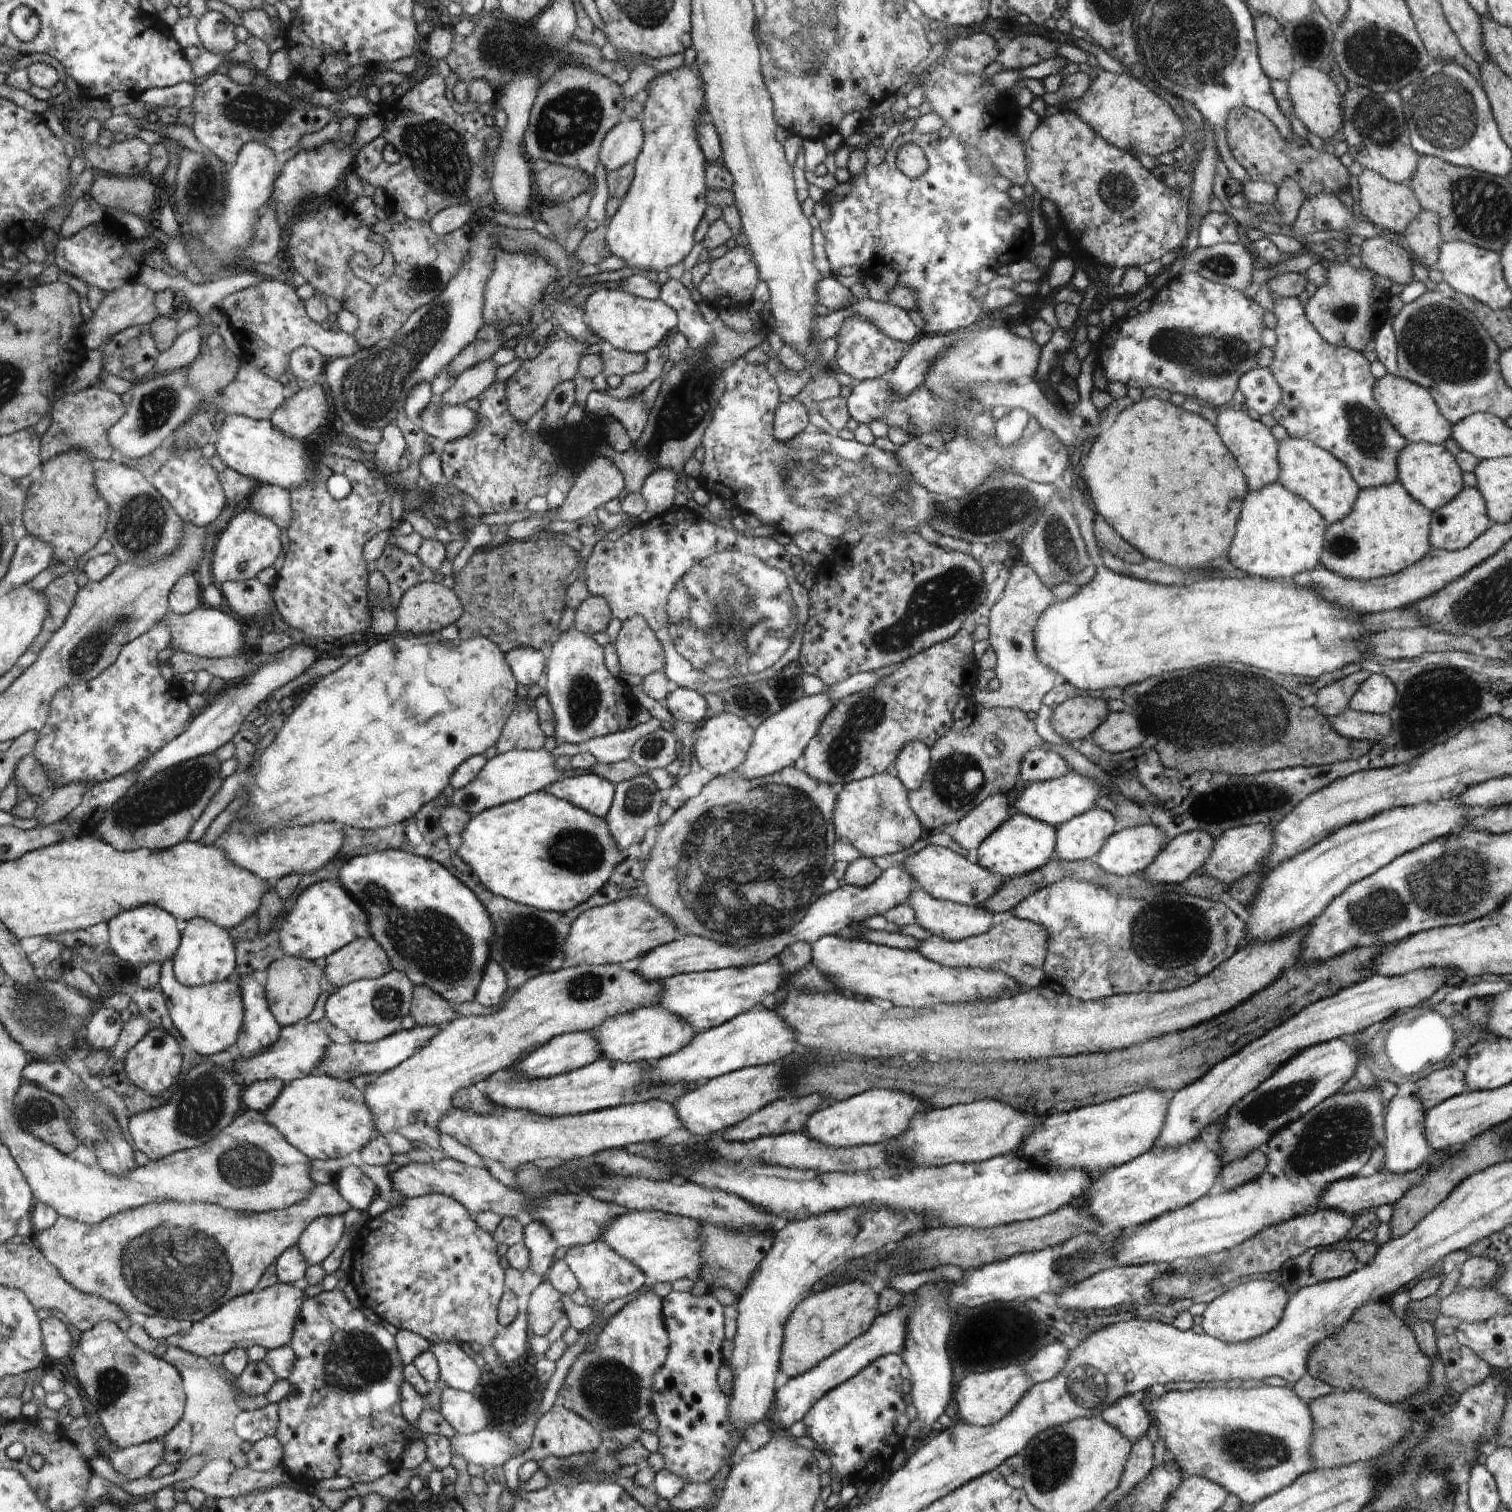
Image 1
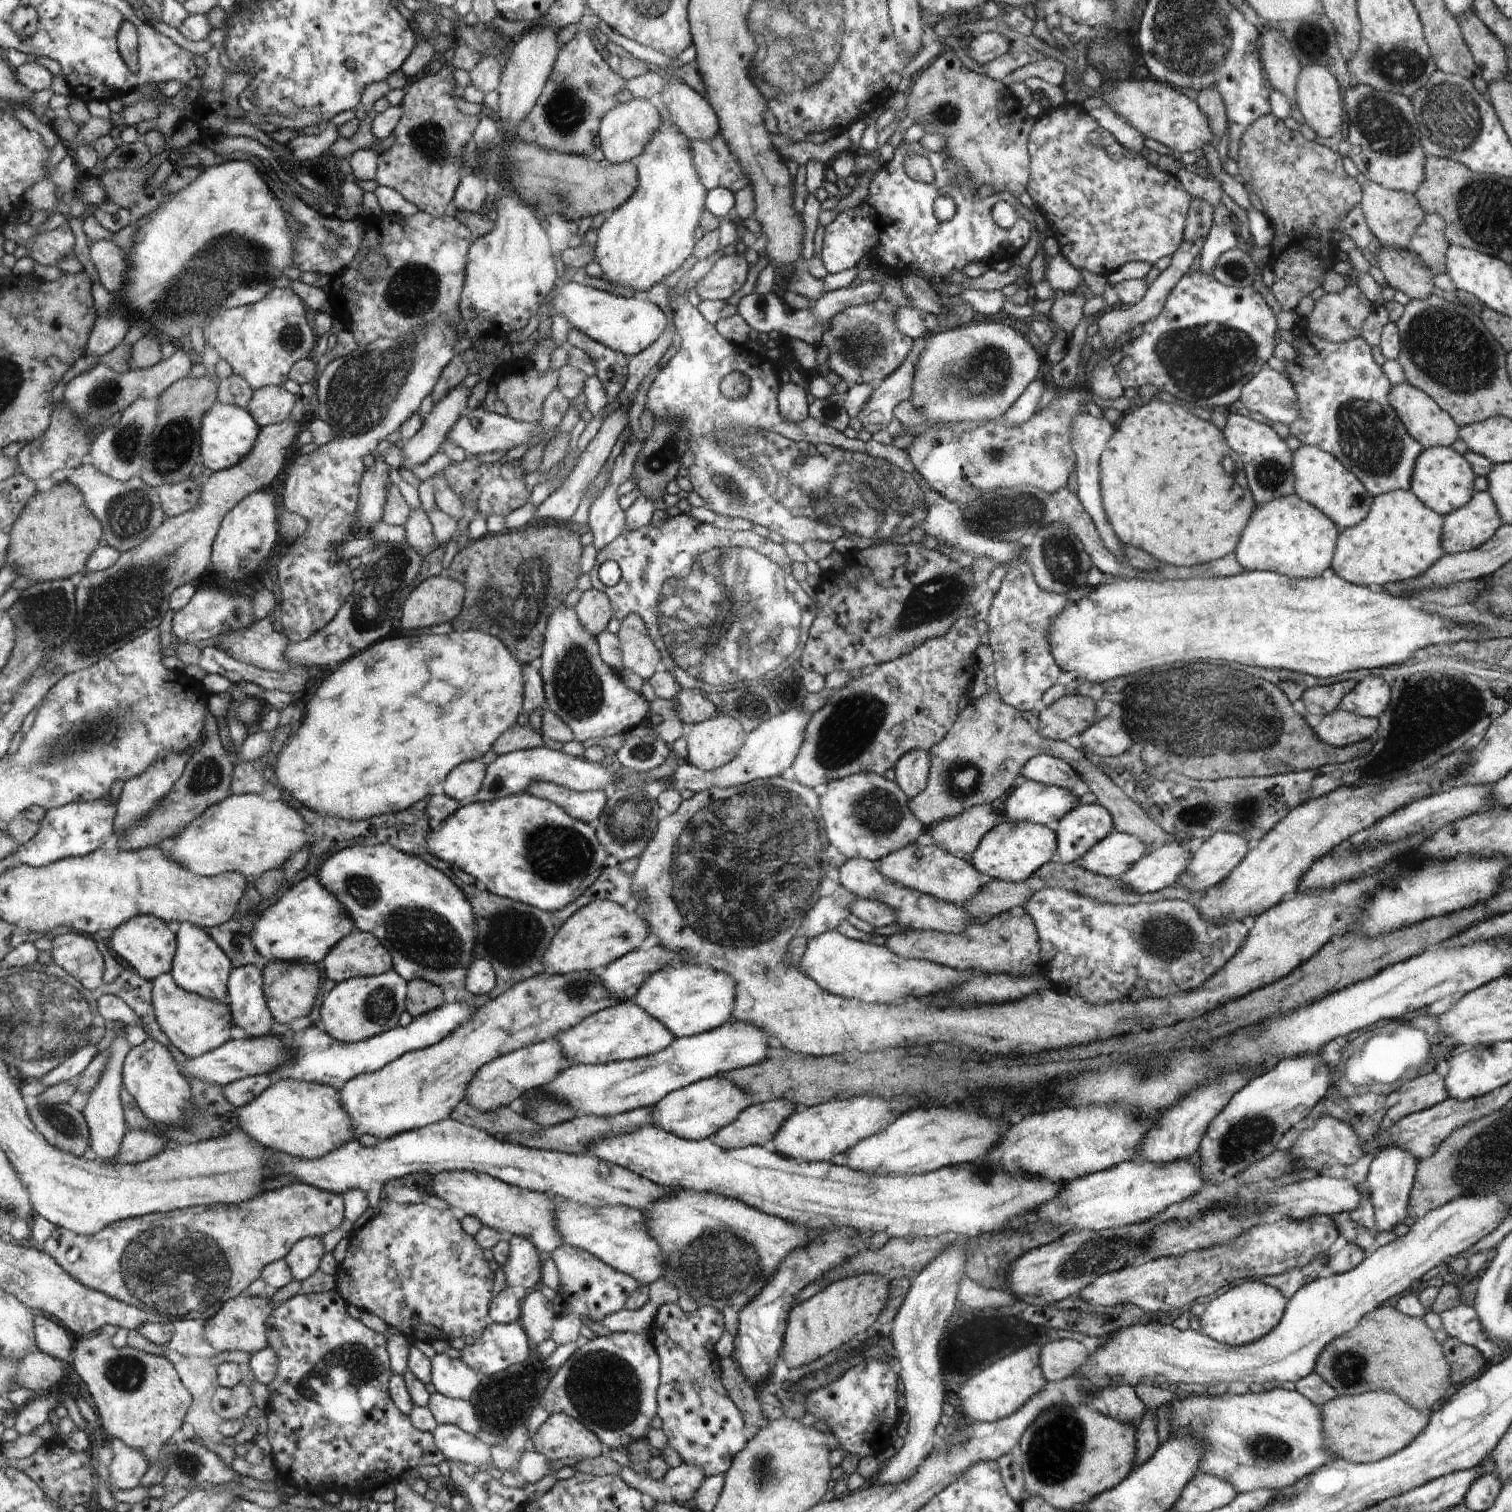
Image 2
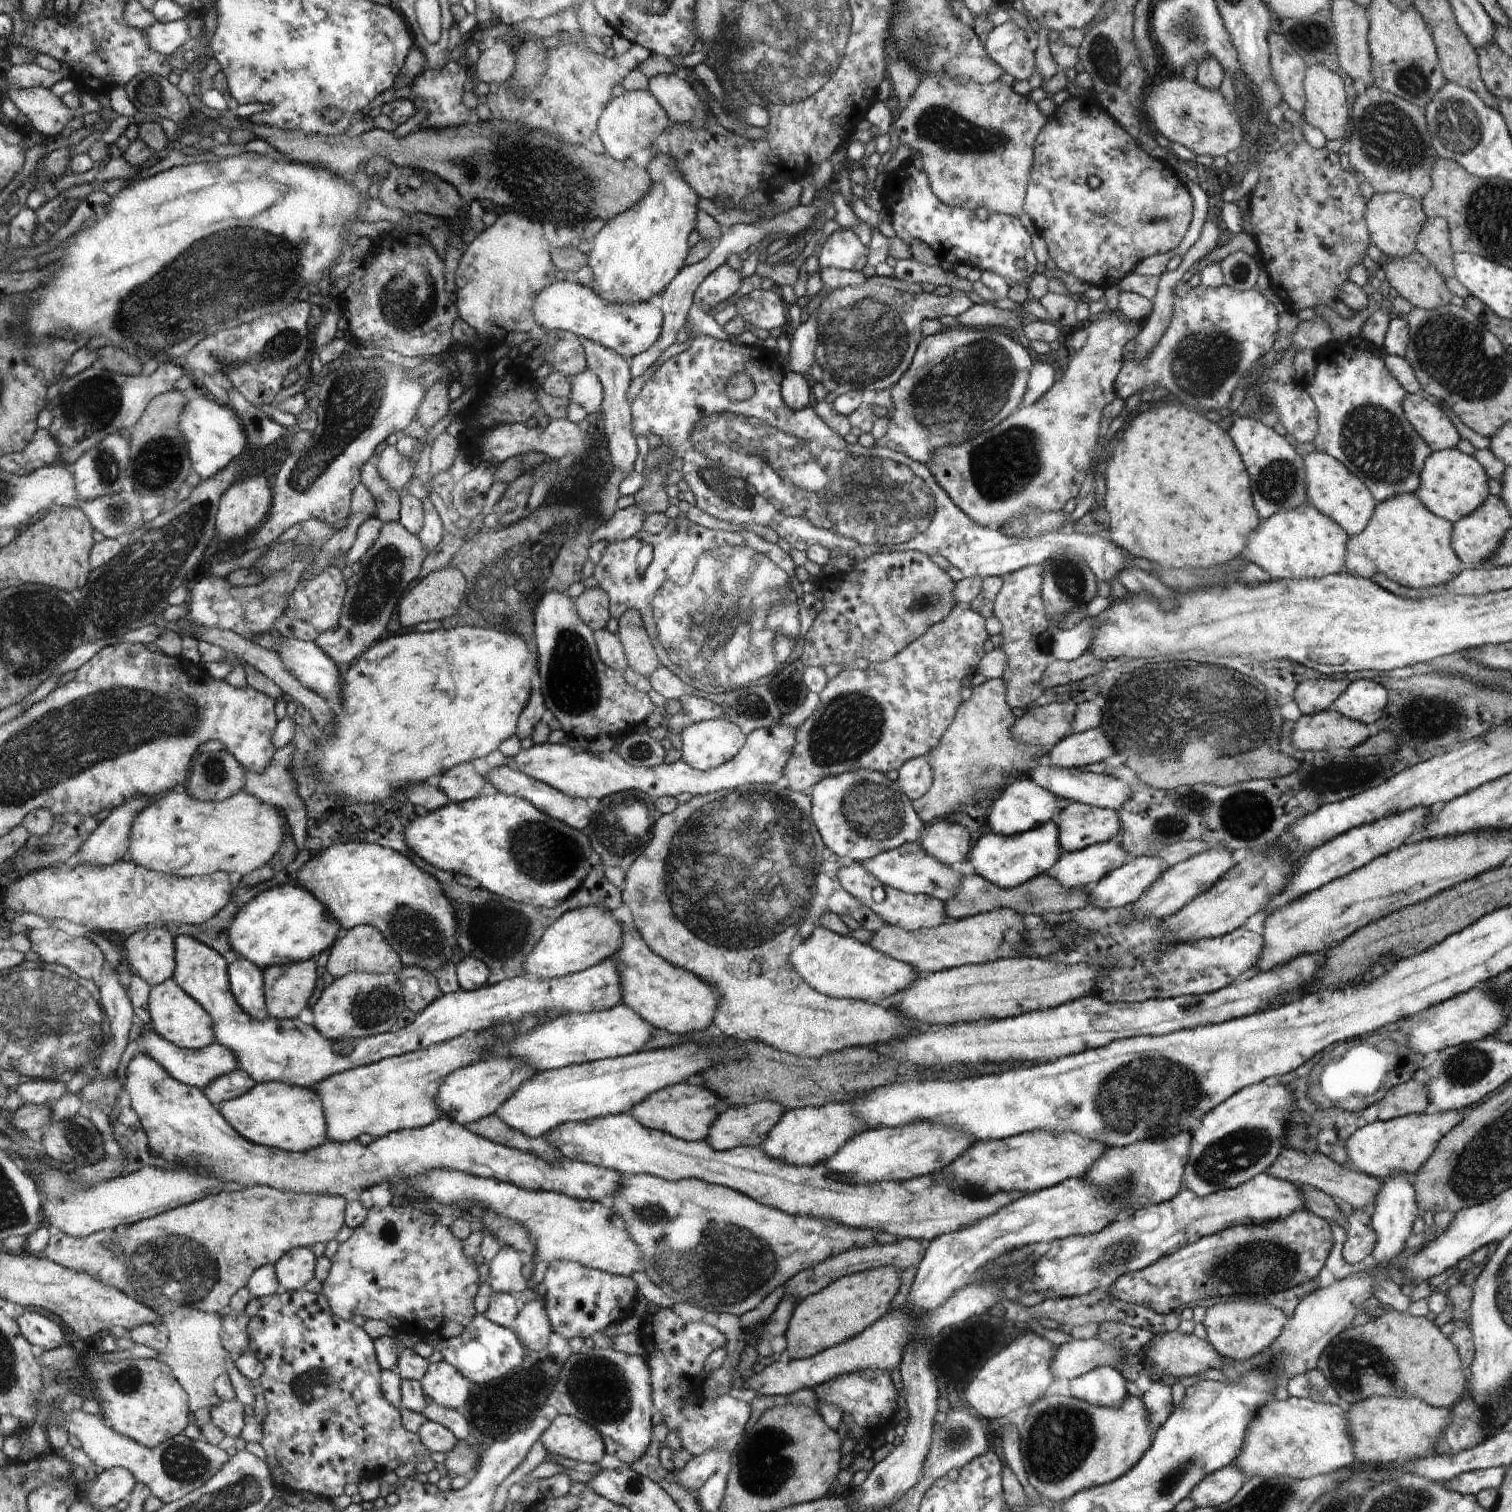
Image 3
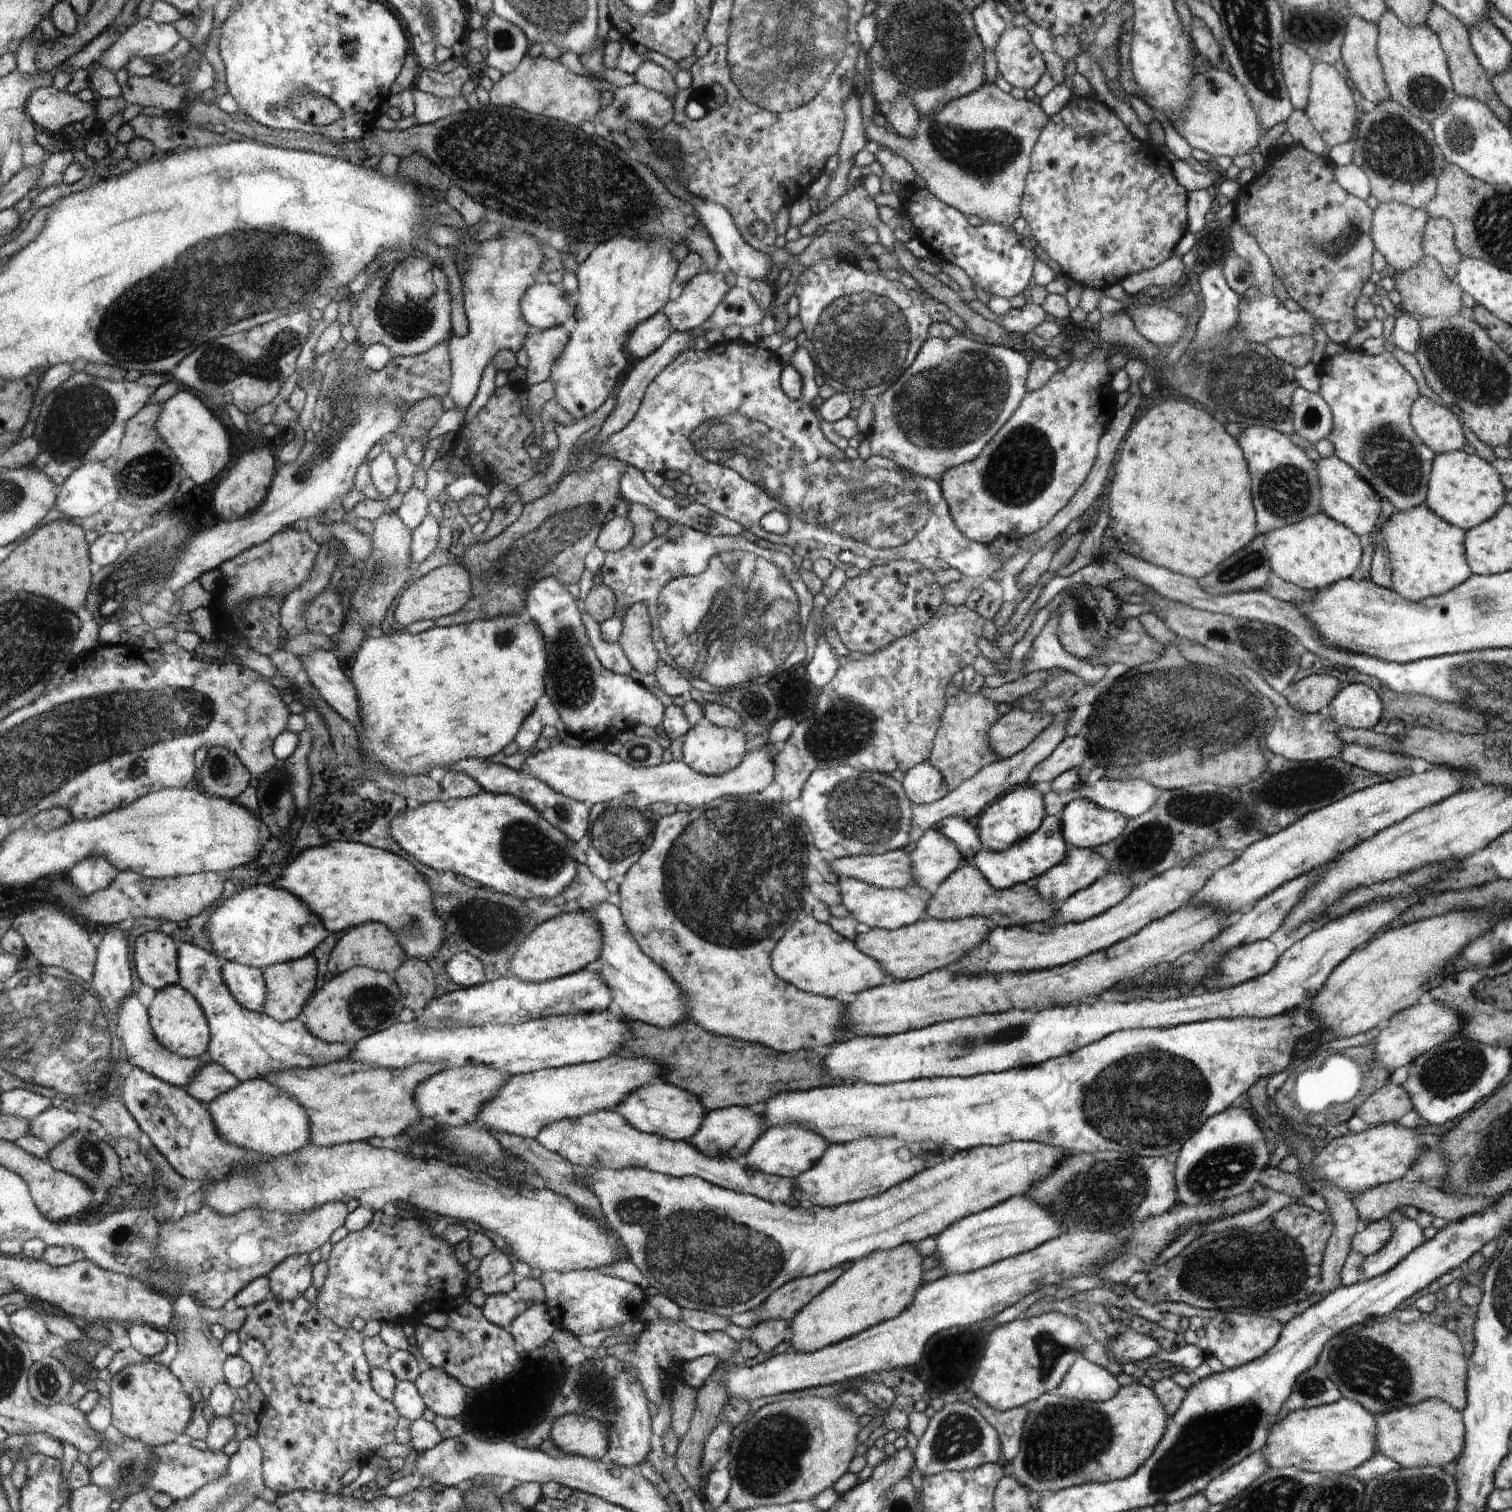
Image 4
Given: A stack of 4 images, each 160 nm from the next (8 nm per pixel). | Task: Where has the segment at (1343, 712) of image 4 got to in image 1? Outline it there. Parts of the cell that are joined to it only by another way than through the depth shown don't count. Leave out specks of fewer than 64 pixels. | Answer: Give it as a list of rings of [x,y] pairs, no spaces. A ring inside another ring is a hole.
[[[1371,672],[1352,695],[1348,708],[1373,715],[1388,715],[1396,700],[1394,684],[1382,674]]]

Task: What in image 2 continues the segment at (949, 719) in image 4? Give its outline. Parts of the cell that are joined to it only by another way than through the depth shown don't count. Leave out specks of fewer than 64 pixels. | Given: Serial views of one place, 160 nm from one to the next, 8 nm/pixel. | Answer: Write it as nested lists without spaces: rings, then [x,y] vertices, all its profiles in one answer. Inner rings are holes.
[[[988,688],[982,696],[971,700],[966,708],[960,711],[958,720],[948,734],[938,744],[932,745],[929,753],[931,772],[927,788],[910,798],[907,804],[914,816],[922,824],[928,825],[929,829],[940,824],[940,821],[960,816],[961,812],[976,805],[990,804],[1004,792],[1010,792],[1020,770],[1036,755],[1047,754],[1075,764],[1073,768],[1089,790],[1096,794],[1097,802],[1115,817],[1118,832],[1136,835],[1149,845],[1158,839],[1164,840],[1165,844],[1179,841],[1161,829],[1115,782],[1092,764],[1082,748],[1075,748],[1067,741],[1052,740],[1041,735],[1035,729],[1034,722],[1028,722],[1019,709],[1001,699],[996,688]]]

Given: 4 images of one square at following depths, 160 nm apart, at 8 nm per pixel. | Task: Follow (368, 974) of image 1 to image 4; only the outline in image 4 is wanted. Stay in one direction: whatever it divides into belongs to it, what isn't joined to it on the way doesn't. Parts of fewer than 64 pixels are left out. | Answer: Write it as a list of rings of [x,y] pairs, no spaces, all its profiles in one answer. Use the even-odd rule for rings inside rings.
[[[371,922],[346,930],[344,936],[330,953],[328,970],[340,975],[349,968],[363,966],[375,971],[392,974],[408,959],[407,953],[399,943],[398,937],[385,924]]]

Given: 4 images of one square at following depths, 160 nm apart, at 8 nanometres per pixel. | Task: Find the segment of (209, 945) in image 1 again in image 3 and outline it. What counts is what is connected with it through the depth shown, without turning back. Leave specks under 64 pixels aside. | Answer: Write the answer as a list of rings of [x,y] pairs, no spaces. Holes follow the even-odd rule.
[[[180,935],[176,942],[176,982],[212,1013],[217,1042],[235,1053],[239,1068],[244,1069],[257,1083],[278,1081],[314,1089],[320,1081],[332,1075],[378,1063],[386,1057],[399,1057],[427,1049],[460,1035],[481,1033],[504,1023],[522,1022],[528,1015],[540,1017],[552,1012],[589,1013],[608,1010],[623,1000],[619,962],[614,958],[604,959],[602,963],[586,970],[555,979],[519,976],[493,985],[486,984],[473,991],[460,988],[456,992],[442,994],[426,1010],[419,1012],[410,1024],[396,1029],[396,1032],[328,1040],[314,1025],[307,1025],[298,1018],[275,1019],[269,1016],[261,1021],[256,1020],[244,1012],[235,999],[231,991],[230,963],[220,956],[220,952],[192,935]]]

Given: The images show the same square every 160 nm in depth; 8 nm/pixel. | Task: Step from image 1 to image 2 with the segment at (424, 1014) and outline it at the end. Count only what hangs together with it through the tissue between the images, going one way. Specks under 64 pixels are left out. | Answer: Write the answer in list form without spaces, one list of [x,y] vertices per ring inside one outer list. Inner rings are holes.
[[[424,979],[408,981],[407,1012],[413,1018],[446,1004],[443,989]]]

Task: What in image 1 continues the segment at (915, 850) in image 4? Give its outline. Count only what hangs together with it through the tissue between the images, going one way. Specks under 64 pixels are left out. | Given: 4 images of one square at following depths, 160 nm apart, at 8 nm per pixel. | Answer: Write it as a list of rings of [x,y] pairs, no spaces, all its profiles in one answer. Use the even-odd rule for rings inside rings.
[[[998,793],[984,799],[978,807],[955,823],[949,832],[962,848],[976,850],[1010,819],[1008,798],[1004,793]]]

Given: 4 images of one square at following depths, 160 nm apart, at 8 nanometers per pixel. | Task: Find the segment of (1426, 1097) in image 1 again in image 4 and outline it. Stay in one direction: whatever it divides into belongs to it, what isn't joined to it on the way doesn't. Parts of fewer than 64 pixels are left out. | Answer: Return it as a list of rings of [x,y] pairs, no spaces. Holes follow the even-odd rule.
[[[1390,1083],[1370,1094],[1357,1108],[1356,1114],[1370,1126],[1378,1126],[1398,1123],[1398,1120],[1411,1110],[1413,1110],[1413,1104],[1406,1089],[1402,1084]]]

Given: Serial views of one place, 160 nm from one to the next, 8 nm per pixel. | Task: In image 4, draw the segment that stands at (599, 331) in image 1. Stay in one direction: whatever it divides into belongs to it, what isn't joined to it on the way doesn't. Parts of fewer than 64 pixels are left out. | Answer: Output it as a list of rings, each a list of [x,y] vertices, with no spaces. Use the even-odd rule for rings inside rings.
[[[548,281],[537,282],[527,290],[522,298],[522,311],[524,320],[536,330],[542,331],[559,327],[577,315],[575,300],[568,298],[562,286]],[[661,311],[650,319],[638,324],[628,338],[626,348],[635,362],[646,359],[654,351],[658,351],[674,330],[671,321]]]

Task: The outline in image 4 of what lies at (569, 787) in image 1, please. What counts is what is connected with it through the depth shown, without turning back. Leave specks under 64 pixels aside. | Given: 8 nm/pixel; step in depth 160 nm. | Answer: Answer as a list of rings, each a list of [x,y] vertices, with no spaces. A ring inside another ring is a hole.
[[[466,759],[448,767],[434,767],[428,772],[428,776],[438,783],[444,773],[450,769],[469,774],[486,792],[514,795],[520,797],[520,800],[527,801],[533,809],[536,809],[552,826],[559,828],[575,844],[588,832],[590,810],[586,808],[586,803],[564,796],[563,793],[557,793],[544,781],[533,777],[530,772],[517,771],[489,760]]]

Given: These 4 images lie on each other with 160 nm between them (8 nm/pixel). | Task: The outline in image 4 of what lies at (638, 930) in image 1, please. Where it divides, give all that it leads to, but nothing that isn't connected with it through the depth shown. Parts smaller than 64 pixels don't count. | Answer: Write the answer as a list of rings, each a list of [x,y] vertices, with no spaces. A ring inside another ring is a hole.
[[[581,911],[564,913],[542,923],[524,939],[512,957],[510,972],[520,980],[541,983],[586,969],[602,952],[603,930],[594,916]]]

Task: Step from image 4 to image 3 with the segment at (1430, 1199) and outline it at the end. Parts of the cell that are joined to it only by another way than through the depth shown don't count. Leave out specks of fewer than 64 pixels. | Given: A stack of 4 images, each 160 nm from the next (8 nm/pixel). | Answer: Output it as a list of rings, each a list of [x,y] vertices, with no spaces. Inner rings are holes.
[[[1283,1148],[1278,1158],[1267,1169],[1266,1174],[1293,1182],[1295,1185],[1308,1185],[1313,1189],[1325,1192],[1348,1207],[1363,1208],[1367,1213],[1372,1212],[1376,1193],[1383,1185],[1378,1178],[1343,1167],[1318,1150],[1305,1153],[1300,1149]]]

